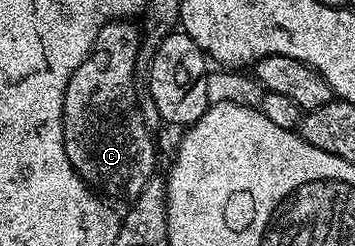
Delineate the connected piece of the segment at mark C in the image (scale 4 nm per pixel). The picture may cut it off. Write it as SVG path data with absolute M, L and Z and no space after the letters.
M132 20L108 22L98 32L98 40L88 58L70 76L64 97L64 147L70 164L83 182L105 199L136 199L152 176L157 173L153 131L148 130L134 94L135 58L138 56L142 30Z

